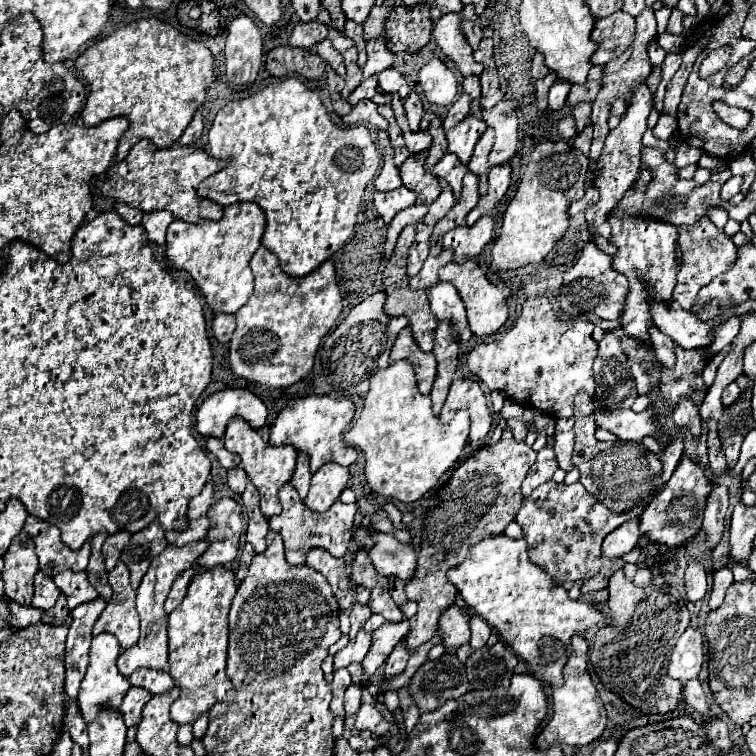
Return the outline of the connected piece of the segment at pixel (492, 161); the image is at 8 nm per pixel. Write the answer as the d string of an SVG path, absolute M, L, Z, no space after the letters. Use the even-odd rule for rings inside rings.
M500 100L494 108L484 110L482 118L496 130L496 142L488 156L488 164L496 166L508 162L518 146L518 108L512 100Z

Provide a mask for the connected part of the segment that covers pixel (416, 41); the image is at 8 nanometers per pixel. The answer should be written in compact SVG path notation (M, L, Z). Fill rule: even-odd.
M396 4L384 22L386 46L392 52L416 52L428 44L432 18L428 6Z

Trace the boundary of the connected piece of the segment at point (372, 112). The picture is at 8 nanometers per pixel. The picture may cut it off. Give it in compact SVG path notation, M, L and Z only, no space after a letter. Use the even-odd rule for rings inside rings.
M368 100L358 102L346 116L342 116L342 120L346 124L371 124L378 129L387 130L389 123L378 113L377 107L377 104Z

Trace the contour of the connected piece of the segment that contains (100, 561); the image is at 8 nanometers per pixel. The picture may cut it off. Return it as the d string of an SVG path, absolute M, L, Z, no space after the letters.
M100 532L92 538L92 554L90 554L90 562L88 562L88 580L90 584L98 590L98 594L108 600L112 596L112 590L108 586L108 572L106 572L106 566L104 566L104 556L102 556L102 544L104 540L108 538L108 532Z

